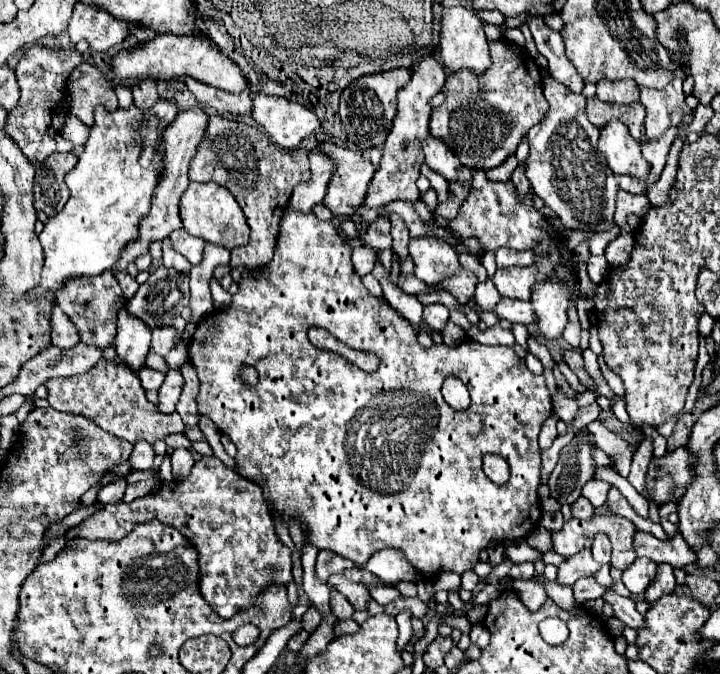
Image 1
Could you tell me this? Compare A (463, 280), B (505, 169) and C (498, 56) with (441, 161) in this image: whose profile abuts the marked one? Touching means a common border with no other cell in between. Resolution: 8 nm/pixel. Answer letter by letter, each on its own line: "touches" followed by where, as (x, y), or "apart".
A: apart
B: apart
C: touches (448, 147)

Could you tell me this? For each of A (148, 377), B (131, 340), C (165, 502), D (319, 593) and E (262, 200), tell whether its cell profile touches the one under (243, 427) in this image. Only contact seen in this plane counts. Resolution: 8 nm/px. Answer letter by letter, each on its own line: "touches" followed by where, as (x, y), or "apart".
A: apart
B: apart
C: touches (258, 485)
D: touches (313, 546)
E: touches (274, 246)

